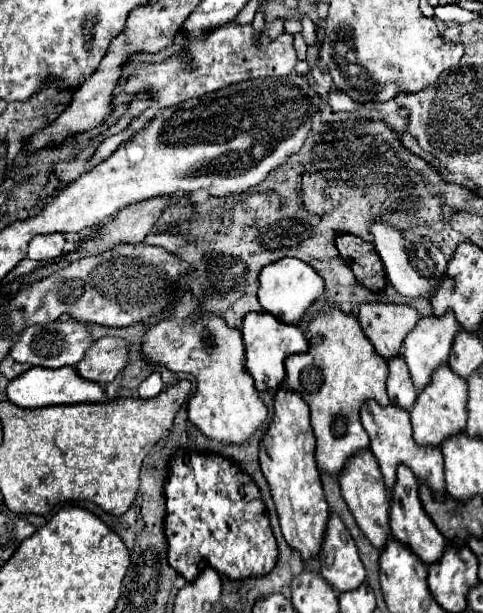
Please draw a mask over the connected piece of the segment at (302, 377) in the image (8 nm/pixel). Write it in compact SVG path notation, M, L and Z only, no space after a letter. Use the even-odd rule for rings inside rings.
M327 307L309 323L309 351L287 359L285 387L297 391L311 411L311 427L317 437L317 467L331 477L345 471L347 461L369 447L367 433L359 423L359 409L367 399L375 399L381 407L389 405L385 393L387 361L375 355L375 349L353 315Z

